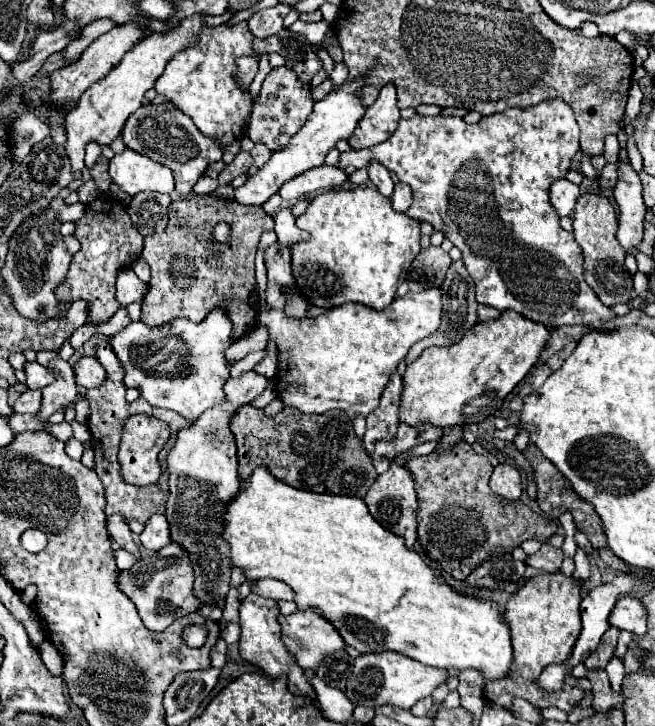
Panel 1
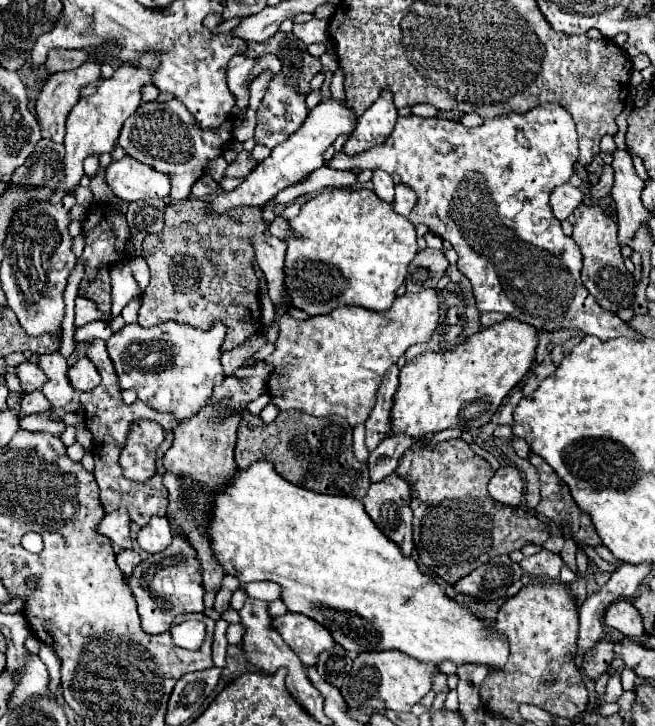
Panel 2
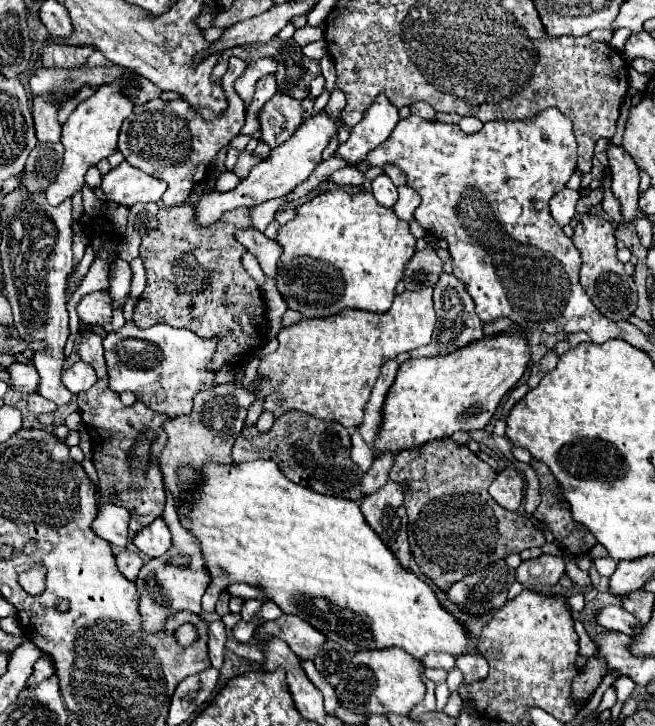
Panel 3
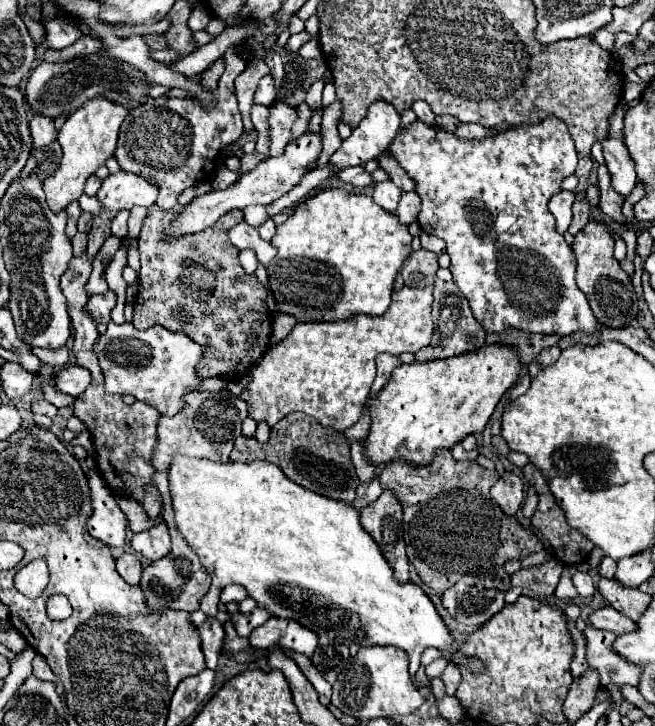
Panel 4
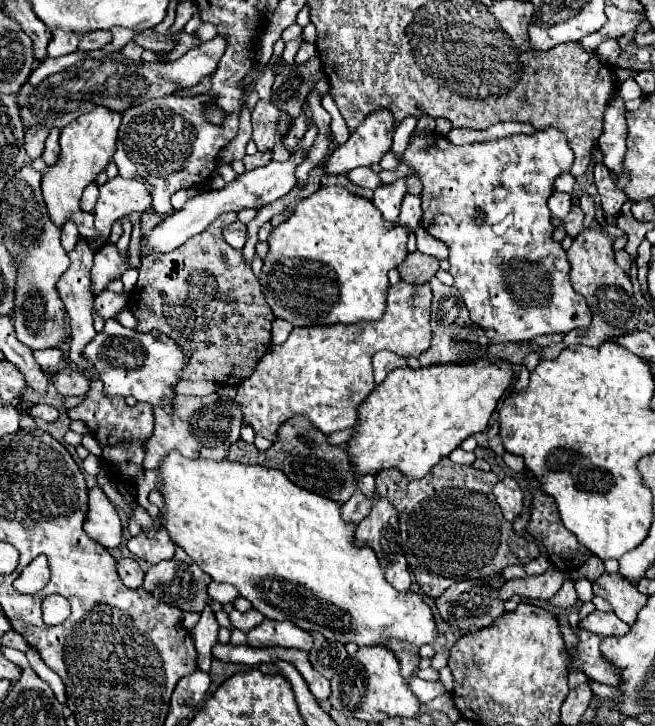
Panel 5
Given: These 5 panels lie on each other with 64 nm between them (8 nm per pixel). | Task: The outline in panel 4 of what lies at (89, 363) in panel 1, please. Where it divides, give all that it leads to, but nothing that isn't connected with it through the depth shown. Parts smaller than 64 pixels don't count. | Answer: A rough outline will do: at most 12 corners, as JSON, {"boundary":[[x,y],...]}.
{"boundary":[[76,364],[54,374],[56,388],[80,396],[90,384],[90,372]]}

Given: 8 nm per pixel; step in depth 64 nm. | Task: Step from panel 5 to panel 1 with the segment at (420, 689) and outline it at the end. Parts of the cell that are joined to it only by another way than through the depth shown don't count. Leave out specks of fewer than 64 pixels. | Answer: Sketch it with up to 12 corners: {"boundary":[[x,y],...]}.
{"boundary":[[258,466],[224,514],[360,654],[504,678],[510,628],[362,498]]}

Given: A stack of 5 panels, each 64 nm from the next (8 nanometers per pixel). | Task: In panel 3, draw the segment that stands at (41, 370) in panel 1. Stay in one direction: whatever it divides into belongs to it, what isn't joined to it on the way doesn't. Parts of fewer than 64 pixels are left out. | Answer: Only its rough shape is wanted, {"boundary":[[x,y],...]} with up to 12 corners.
{"boundary":[[14,362],[6,368],[10,388],[32,394],[40,376],[32,364]]}

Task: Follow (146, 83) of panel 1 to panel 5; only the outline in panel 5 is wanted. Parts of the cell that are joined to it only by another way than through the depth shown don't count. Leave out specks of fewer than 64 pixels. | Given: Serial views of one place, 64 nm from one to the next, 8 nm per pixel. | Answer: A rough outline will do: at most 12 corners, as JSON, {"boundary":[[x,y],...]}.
{"boundary":[[94,108],[60,132],[42,176],[50,220],[72,220],[97,240],[80,209],[88,184],[116,152],[120,114]]}

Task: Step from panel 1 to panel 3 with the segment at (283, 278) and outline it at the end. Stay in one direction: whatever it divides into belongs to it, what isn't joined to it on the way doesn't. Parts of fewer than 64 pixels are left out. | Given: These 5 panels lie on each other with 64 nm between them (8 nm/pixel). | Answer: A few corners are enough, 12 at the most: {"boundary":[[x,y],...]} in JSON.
{"boundary":[[254,228],[236,232],[266,276],[276,276],[282,246]]}

